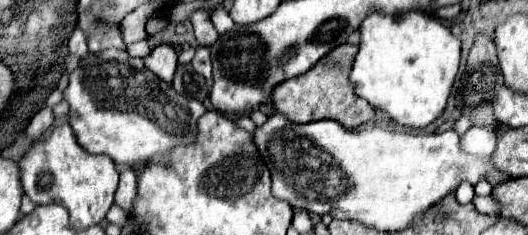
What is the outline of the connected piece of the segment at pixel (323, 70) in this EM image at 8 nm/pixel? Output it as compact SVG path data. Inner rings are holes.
M342 43L336 49L332 49L326 57L322 57L304 75L298 75L278 85L278 89L274 89L274 99L272 99L276 111L286 115L292 123L312 123L312 121L332 119L346 129L356 129L362 123L374 119L374 107L364 99L360 99L350 83L350 71L356 53L358 45Z

